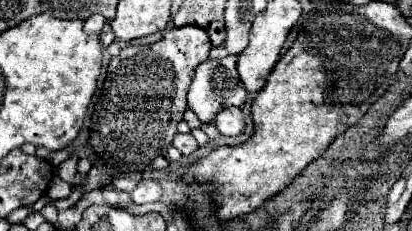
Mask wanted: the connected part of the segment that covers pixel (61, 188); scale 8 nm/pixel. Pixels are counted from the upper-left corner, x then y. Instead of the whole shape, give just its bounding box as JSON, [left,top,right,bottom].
[47,177,71,199]

